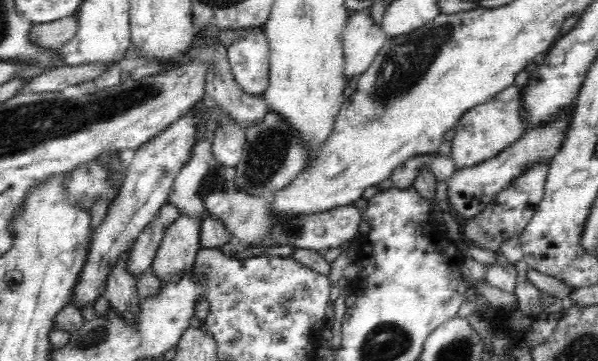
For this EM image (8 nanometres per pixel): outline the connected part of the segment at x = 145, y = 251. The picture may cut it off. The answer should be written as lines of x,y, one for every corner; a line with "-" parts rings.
165,204
160,208
156,219
138,234
138,239
134,242
127,256
127,271
137,278
139,275
149,272
155,250
163,238
165,228
179,217
179,209
171,204

